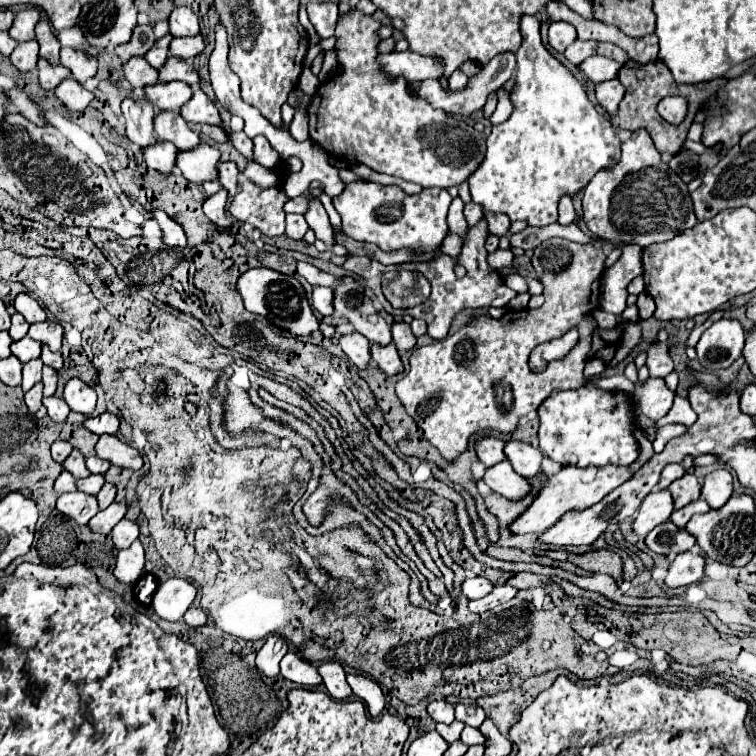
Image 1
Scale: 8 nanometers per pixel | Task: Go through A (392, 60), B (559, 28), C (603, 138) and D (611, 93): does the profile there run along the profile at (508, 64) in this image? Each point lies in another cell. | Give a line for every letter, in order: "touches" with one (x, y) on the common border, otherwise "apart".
A: touches (429, 78)
B: apart
C: touches (515, 63)
D: apart

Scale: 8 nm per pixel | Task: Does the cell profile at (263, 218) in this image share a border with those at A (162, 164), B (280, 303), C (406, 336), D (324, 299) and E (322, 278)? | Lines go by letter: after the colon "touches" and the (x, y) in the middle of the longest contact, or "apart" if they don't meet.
A: apart
B: apart
C: apart
D: apart
E: apart

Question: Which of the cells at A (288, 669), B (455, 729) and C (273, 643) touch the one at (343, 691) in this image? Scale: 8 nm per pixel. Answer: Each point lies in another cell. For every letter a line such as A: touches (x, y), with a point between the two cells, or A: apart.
A: touches (319, 673)
B: apart
C: apart

